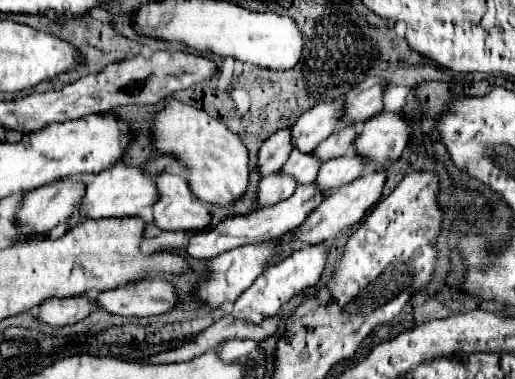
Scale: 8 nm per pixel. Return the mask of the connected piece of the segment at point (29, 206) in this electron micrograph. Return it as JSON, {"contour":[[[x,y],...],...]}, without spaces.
{"contour":[[[60,178],[22,196],[22,210],[16,216],[16,226],[30,224],[36,232],[52,230],[70,220],[72,210],[80,208],[86,194],[86,184],[80,178]]]}

